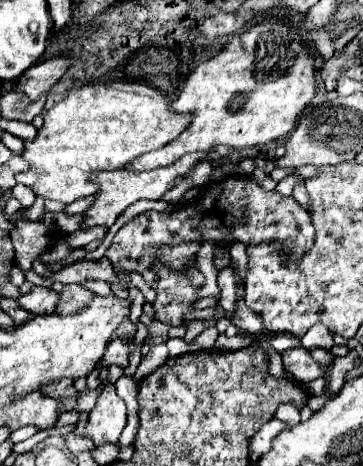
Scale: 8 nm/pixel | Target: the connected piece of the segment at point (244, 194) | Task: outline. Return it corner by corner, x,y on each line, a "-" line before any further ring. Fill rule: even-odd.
236,174
208,184
204,192
190,204
182,202
164,212
150,210
136,216
116,232
106,258
116,268
136,271
142,275
156,292
152,306
160,322
168,326
182,326
186,322
184,316
188,312
194,312
194,304
198,300
196,292
200,288
196,288
182,272
174,272
172,268
164,266
158,259
158,246
176,246
186,240
196,240
202,244
212,240
214,244
224,244
228,238
246,246
276,240
282,258
298,260
314,246
314,224
310,214
294,198
286,198
276,190
266,192
254,178

